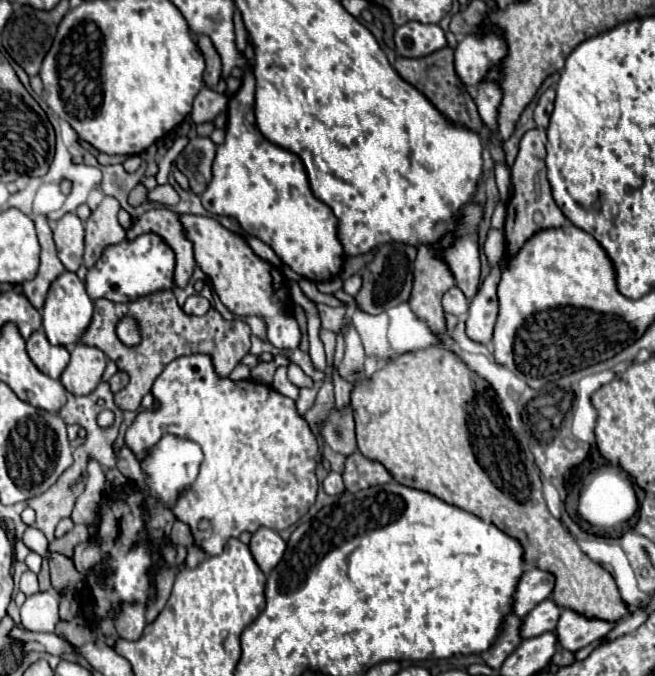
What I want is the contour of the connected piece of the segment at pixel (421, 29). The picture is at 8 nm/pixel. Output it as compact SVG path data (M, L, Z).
M409 21L395 29L395 51L401 57L425 57L445 45L445 33L439 25Z

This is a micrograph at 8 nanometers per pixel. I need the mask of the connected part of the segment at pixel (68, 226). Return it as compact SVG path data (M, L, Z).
M75 213L63 215L55 221L53 237L57 255L67 271L77 271L83 263L83 221Z

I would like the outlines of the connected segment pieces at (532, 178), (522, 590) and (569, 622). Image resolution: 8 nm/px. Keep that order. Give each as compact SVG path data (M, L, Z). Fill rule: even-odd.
M529 129L519 141L519 153L511 167L511 197L507 201L507 219L505 219L505 237L507 237L507 253L509 257L521 249L521 245L537 231L561 227L565 223L565 215L555 205L551 197L551 187L545 171L545 129Z
M525 565L523 575L517 583L515 595L513 595L513 615L517 617L525 617L525 613L529 613L537 603L541 603L543 599L549 597L553 589L553 575L545 573L537 567Z
M563 609L555 635L561 649L579 651L589 643L605 637L609 629L613 629L613 625L609 625L607 621L589 621L579 613L573 613L571 609Z

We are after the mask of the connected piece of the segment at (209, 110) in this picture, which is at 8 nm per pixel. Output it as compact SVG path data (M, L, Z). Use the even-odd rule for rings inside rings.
M203 87L199 91L199 95L195 97L195 103L193 103L193 111L191 111L191 119L199 125L199 123L211 123L221 111L227 109L227 97L225 95L219 95L217 91L213 89L207 89Z

